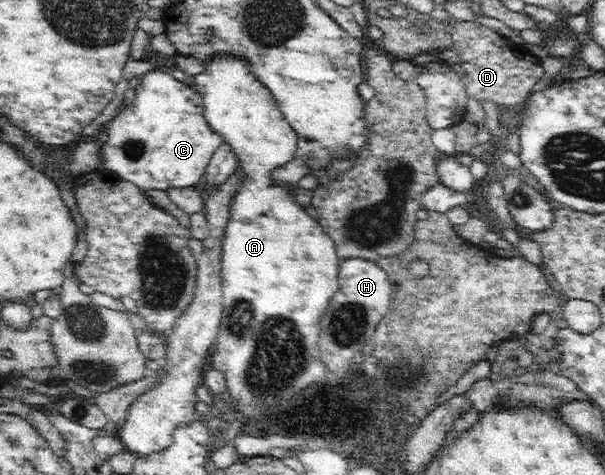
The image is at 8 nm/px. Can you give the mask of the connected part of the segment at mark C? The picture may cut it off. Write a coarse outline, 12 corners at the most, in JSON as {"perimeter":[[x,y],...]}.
{"perimeter":[[139,77],[106,125],[104,171],[139,189],[200,186],[224,142],[201,94]]}

